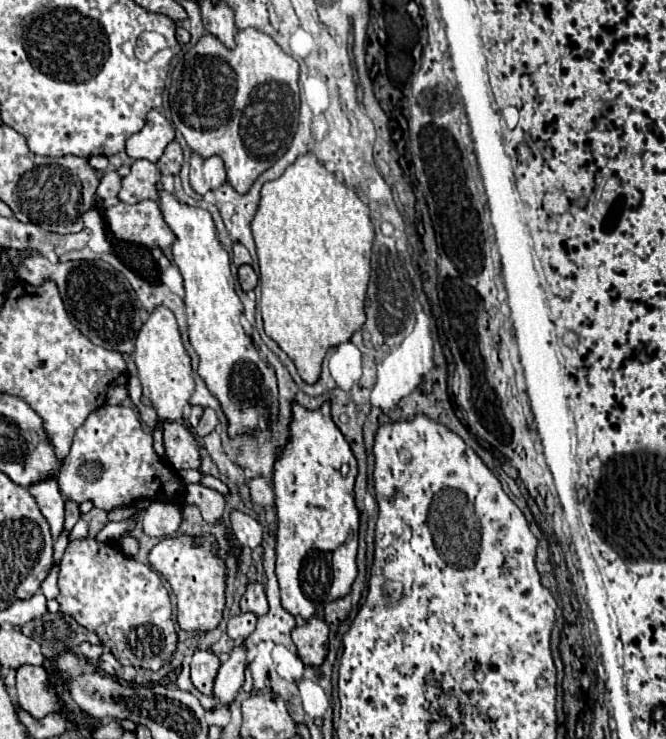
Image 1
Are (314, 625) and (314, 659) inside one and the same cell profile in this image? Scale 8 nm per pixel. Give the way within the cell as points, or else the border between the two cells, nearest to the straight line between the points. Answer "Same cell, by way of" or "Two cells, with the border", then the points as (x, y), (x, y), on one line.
Same cell, by way of (315, 658)

